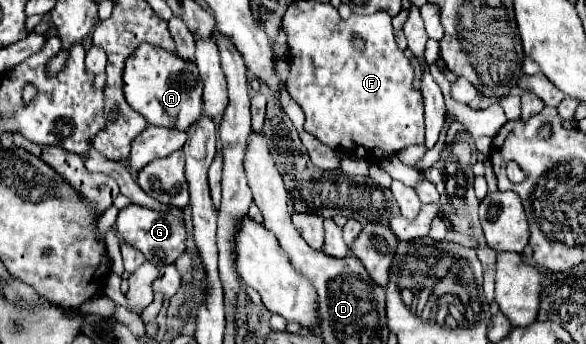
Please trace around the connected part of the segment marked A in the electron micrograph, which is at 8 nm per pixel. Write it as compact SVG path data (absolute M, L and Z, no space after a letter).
M141 44L125 64L123 90L129 106L145 116L153 126L187 130L203 116L203 80L193 60L183 60L175 52L153 44Z

